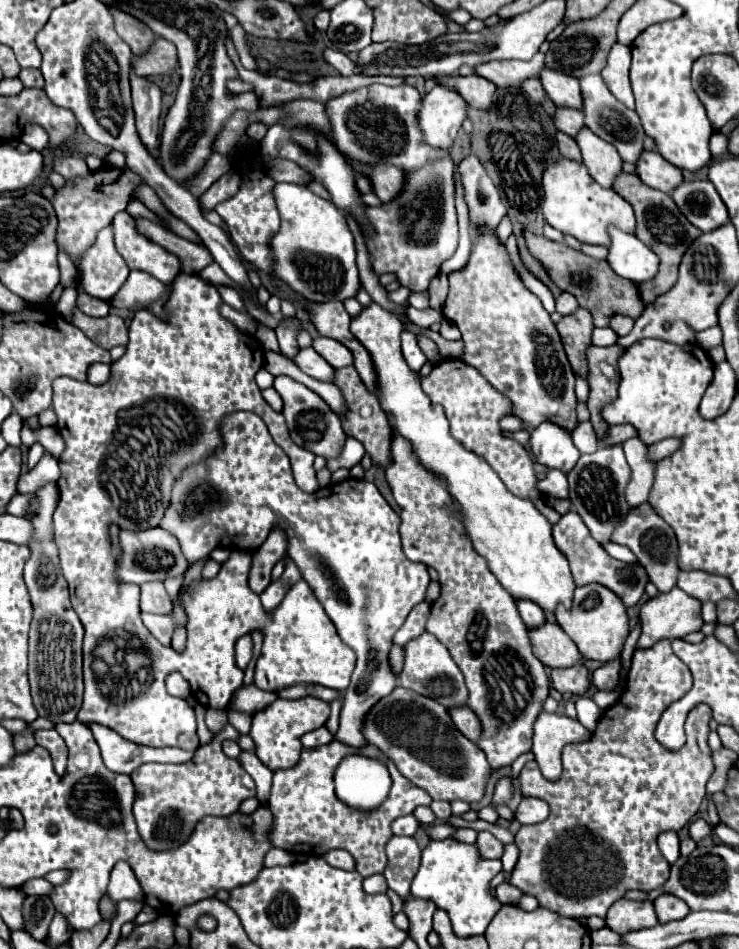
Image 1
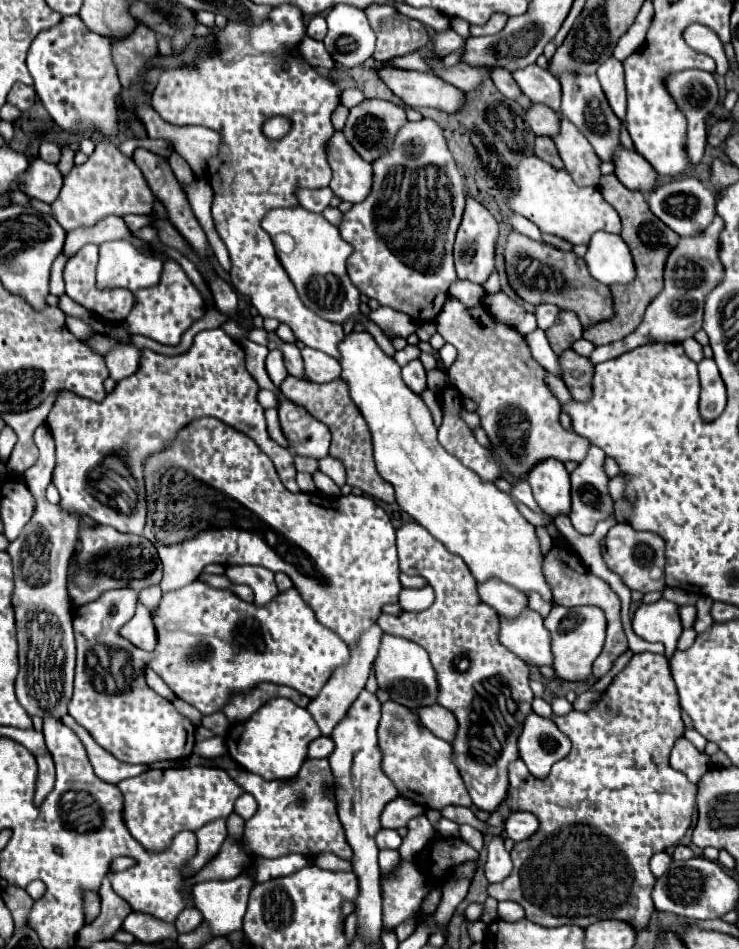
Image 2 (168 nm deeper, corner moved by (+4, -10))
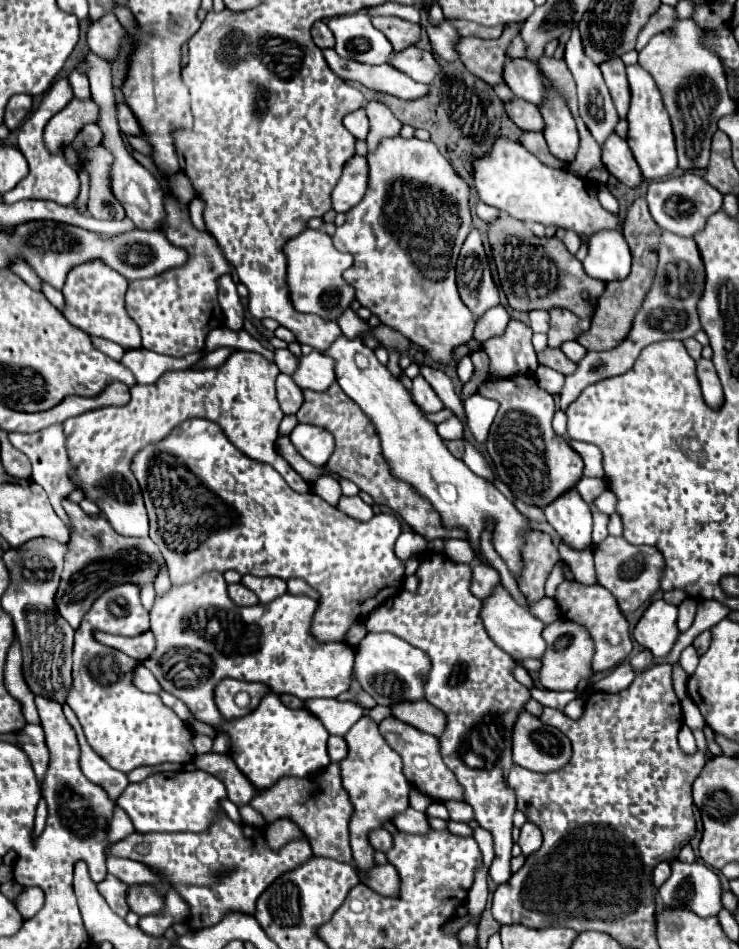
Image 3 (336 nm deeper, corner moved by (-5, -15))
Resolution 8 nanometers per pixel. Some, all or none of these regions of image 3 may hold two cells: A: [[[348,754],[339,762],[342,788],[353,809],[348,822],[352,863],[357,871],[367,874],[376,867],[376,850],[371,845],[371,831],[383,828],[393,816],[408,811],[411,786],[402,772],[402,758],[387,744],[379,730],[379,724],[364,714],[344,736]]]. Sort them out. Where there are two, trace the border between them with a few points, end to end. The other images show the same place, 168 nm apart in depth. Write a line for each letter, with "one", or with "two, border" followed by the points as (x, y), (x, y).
A: one

